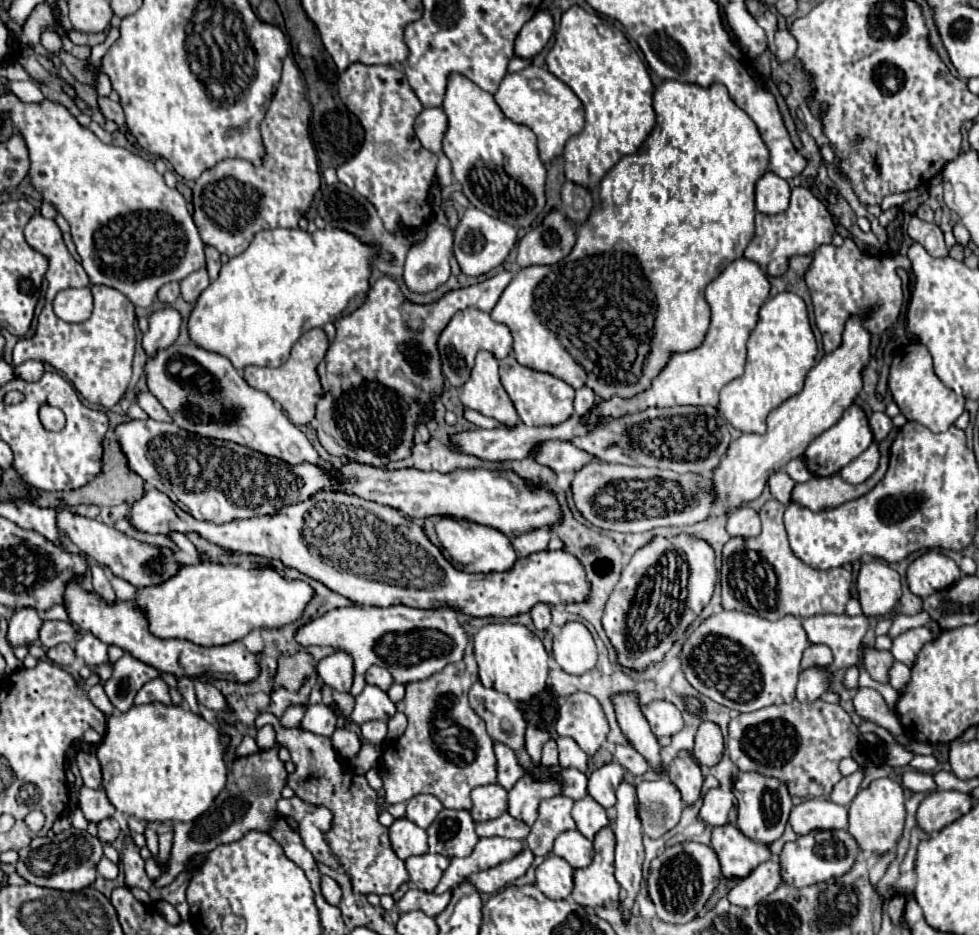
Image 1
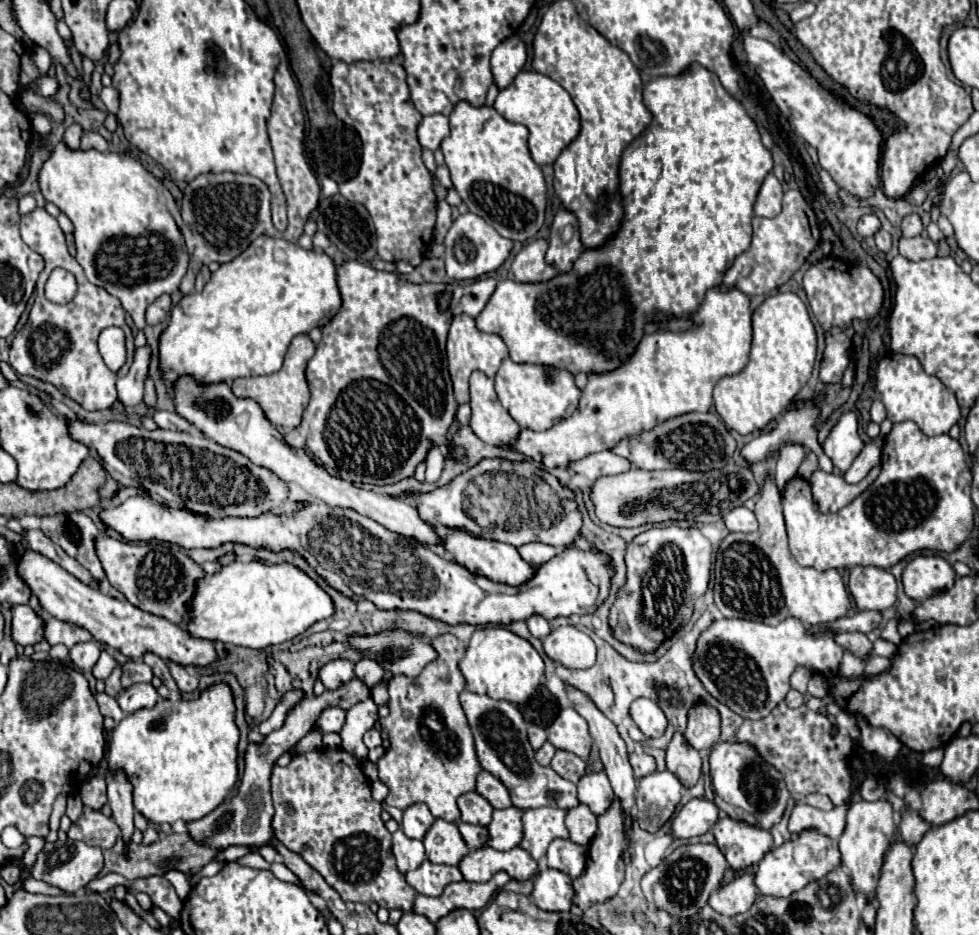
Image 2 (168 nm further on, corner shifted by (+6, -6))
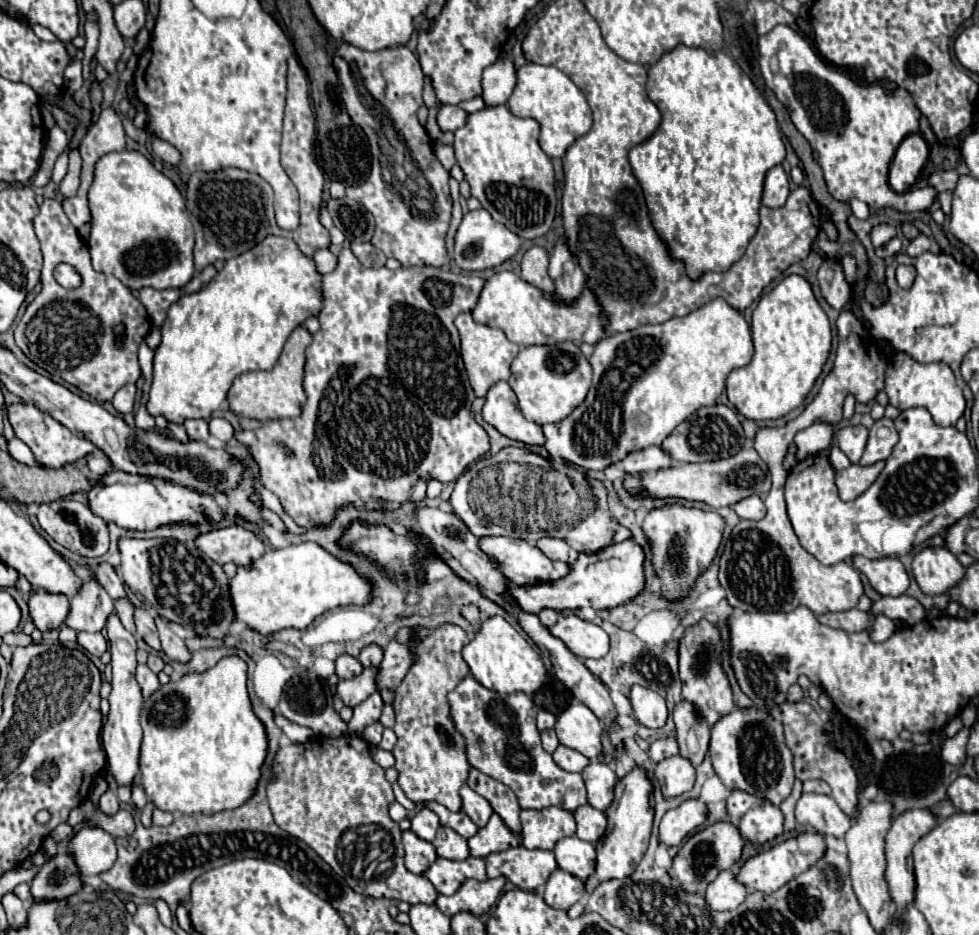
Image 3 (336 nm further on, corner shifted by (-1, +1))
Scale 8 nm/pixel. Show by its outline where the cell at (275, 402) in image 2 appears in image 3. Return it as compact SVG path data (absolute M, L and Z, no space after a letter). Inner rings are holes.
M297 327L287 339L281 357L271 371L249 371L239 375L233 381L233 387L229 389L229 395L227 395L231 411L245 417L261 419L261 421L299 417L301 407L307 401L307 395L303 389L303 375L305 375L305 347L309 347L311 341L313 341L311 333L305 327Z

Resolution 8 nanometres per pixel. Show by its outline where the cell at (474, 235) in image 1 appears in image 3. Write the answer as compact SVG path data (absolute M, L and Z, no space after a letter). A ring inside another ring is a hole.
M477 209L477 211L469 211L457 229L453 259L465 271L481 271L487 267L497 267L503 261L511 259L519 251L519 247L521 247L521 239L515 233L511 233L503 223L495 221L489 215L489 211Z

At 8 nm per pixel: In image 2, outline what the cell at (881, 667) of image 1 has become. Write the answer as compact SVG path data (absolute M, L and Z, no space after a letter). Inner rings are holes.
M830 632L830 634L844 650L850 650L856 656L866 656L872 650L872 642L862 632Z

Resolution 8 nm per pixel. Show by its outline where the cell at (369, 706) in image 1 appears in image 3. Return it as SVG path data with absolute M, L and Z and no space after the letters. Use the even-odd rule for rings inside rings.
M375 691L373 695L369 695L363 703L359 703L357 707L353 707L353 717L347 723L349 725L349 733L363 737L363 729L375 721L379 721L381 717L381 709L383 709L383 699L381 695Z

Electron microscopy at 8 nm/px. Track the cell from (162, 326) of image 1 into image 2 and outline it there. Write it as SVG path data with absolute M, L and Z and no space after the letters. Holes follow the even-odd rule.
M136 348L134 362L130 366L130 372L124 378L116 380L118 388L118 402L124 406L136 406L142 402L142 392L144 392L144 378L148 374L148 364L150 364L150 348Z

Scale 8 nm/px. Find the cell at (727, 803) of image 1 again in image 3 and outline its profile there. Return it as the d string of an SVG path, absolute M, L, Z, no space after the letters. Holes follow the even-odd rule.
M687 799L677 809L665 813L659 825L659 839L667 845L679 845L691 831L701 827L709 817L709 809L699 799Z

